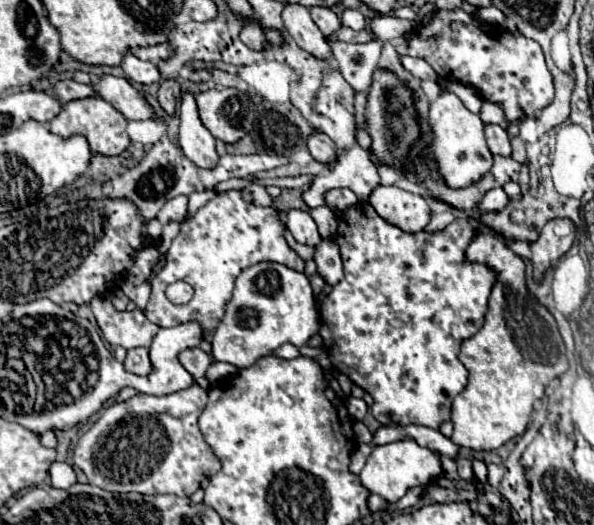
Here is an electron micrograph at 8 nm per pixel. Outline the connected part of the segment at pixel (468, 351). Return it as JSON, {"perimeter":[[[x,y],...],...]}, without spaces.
{"perimeter":[[[480,226],[474,234],[474,240],[466,248],[466,260],[486,264],[488,268],[492,268],[496,274],[496,282],[492,286],[492,294],[488,300],[484,326],[474,336],[462,342],[462,348],[458,354],[460,362],[466,366],[470,376],[468,376],[468,386],[464,388],[464,392],[460,392],[454,398],[454,408],[452,408],[454,434],[450,436],[450,440],[470,450],[496,450],[504,442],[524,434],[530,422],[530,414],[534,410],[534,402],[544,396],[546,386],[554,378],[558,378],[560,374],[568,370],[568,358],[566,358],[566,348],[564,348],[554,316],[526,288],[524,260],[510,248],[508,242],[500,240],[498,232],[486,226]]]}

